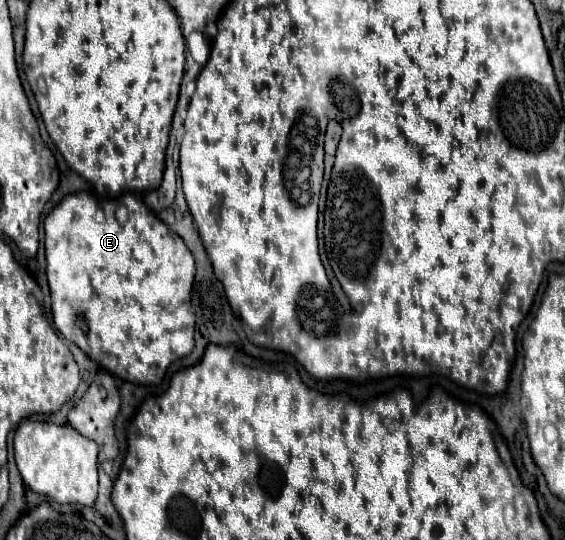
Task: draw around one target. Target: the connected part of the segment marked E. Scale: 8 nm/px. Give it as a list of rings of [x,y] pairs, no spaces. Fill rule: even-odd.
[[[84,191],[72,193],[72,195],[66,195],[50,211],[50,215],[44,221],[44,233],[46,233],[44,245],[46,245],[46,261],[48,261],[46,275],[48,275],[50,293],[52,293],[52,319],[54,319],[54,325],[58,327],[58,331],[62,333],[62,337],[66,337],[70,343],[78,345],[92,361],[96,361],[102,369],[106,369],[114,377],[120,377],[120,379],[136,383],[136,385],[158,385],[164,379],[166,369],[172,361],[182,359],[192,353],[192,349],[194,349],[194,311],[192,311],[191,295],[194,284],[194,259],[192,259],[192,253],[188,251],[188,247],[184,247],[184,241],[166,223],[162,223],[154,211],[148,211],[144,201],[136,199],[132,193],[126,193],[120,199],[110,199],[110,201],[98,199]],[[118,205],[128,207],[128,221],[124,221],[124,223],[120,223],[116,219]]]

